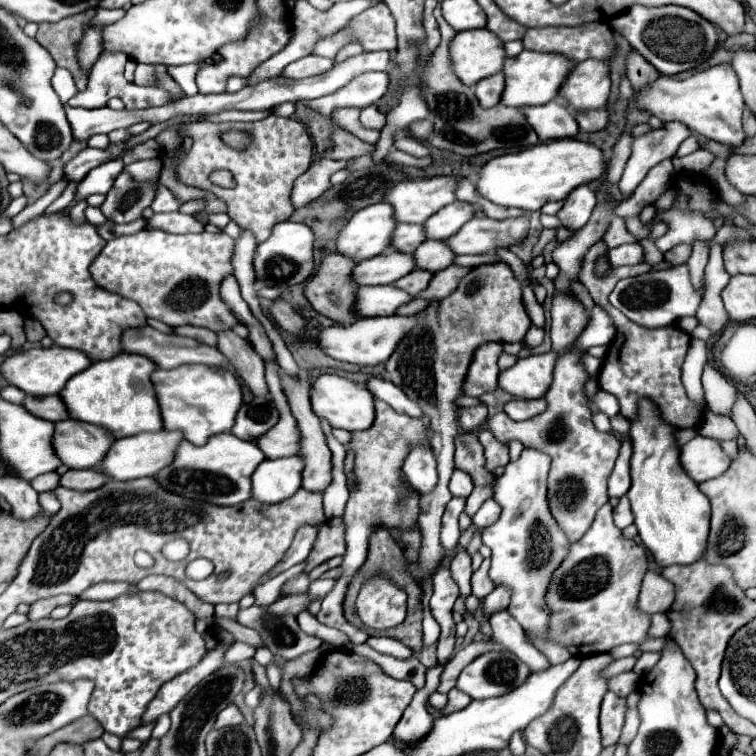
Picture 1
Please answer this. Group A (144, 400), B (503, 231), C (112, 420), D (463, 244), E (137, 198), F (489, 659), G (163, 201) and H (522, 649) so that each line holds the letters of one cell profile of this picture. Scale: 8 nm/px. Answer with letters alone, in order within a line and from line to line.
A C
B D
E
F
G
H

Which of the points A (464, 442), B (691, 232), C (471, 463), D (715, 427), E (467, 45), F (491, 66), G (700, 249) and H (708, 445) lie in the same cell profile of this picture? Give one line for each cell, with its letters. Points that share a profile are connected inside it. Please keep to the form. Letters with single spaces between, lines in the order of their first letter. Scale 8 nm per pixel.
A C
B
D
E F
G
H

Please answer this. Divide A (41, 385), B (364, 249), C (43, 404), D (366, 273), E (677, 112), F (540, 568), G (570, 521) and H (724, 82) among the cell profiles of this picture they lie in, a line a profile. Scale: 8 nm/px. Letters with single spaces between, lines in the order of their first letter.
A
B
C
D
E H
F
G

